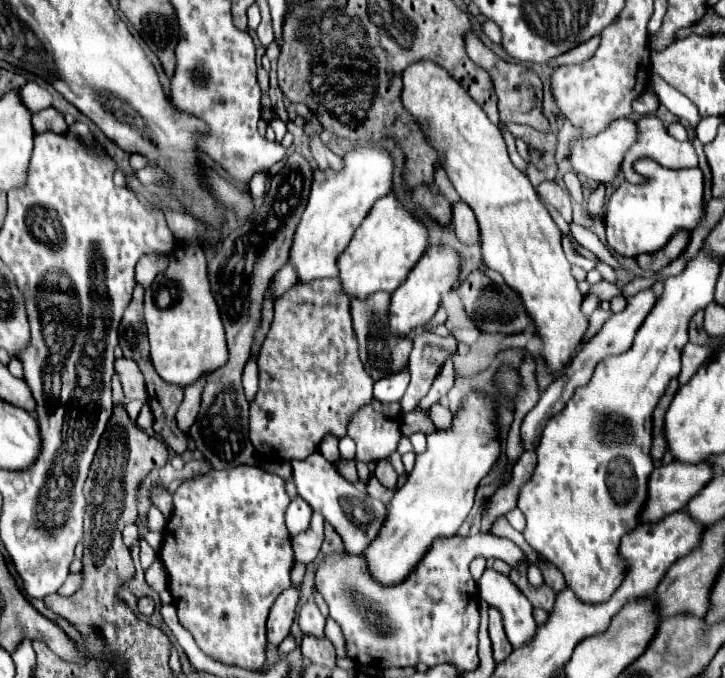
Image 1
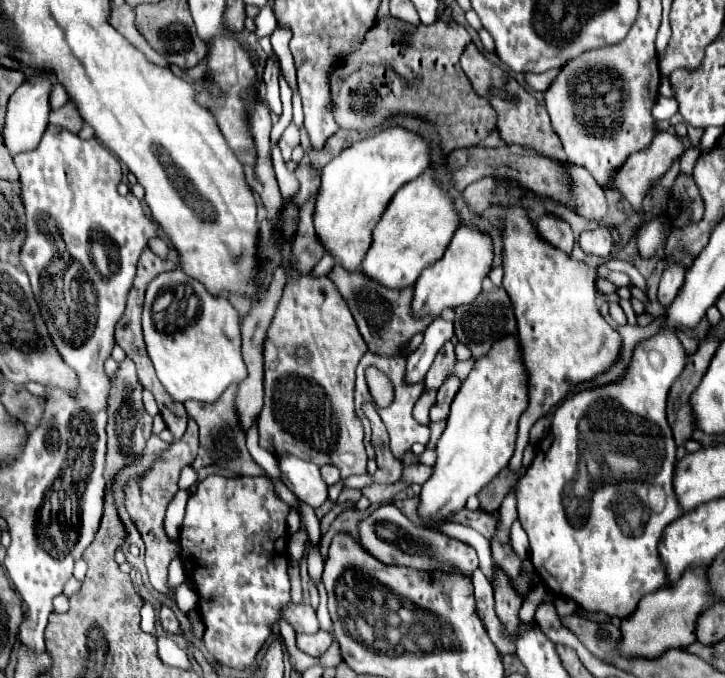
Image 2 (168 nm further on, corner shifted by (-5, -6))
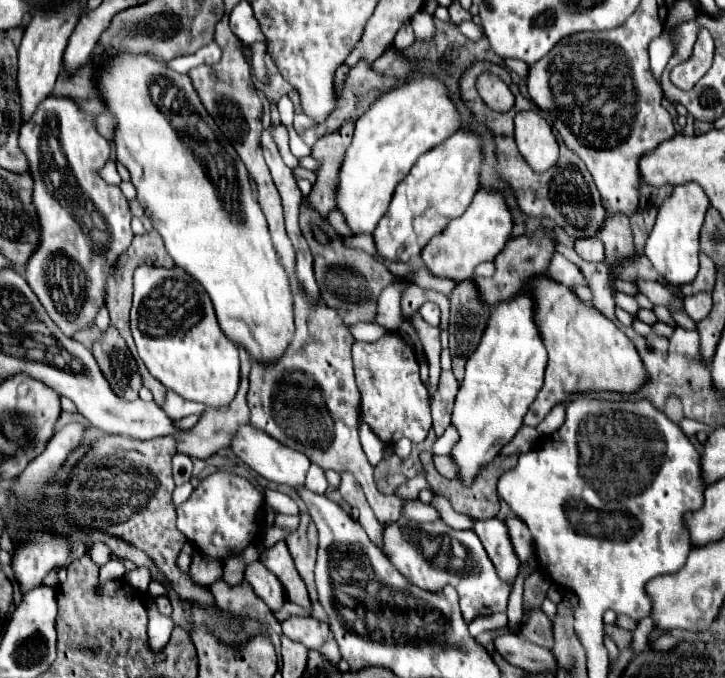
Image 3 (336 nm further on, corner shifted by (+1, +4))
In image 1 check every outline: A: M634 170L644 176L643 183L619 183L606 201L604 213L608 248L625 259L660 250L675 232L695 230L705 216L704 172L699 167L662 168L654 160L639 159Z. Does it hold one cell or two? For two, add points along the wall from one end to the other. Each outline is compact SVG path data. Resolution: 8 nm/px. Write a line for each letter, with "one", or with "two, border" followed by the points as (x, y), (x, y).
A: one

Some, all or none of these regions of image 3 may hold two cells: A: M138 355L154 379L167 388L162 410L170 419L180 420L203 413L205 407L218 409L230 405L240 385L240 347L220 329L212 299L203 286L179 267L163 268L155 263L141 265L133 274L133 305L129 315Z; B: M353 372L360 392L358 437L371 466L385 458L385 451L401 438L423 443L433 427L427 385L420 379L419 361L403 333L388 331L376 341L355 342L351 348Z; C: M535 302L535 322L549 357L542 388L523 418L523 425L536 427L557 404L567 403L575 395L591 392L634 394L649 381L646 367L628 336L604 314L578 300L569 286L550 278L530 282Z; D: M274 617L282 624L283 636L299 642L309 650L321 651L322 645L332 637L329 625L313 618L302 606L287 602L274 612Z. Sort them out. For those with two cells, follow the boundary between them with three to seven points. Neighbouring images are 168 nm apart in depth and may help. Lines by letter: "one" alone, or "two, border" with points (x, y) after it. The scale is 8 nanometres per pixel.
A: two, border (167, 390), (175, 391), (184, 399), (196, 401), (205, 406)
B: two, border (359, 409), (362, 413), (360, 417), (362, 420), (388, 447)
C: one
D: two, border (309, 614), (290, 615), (280, 623)

